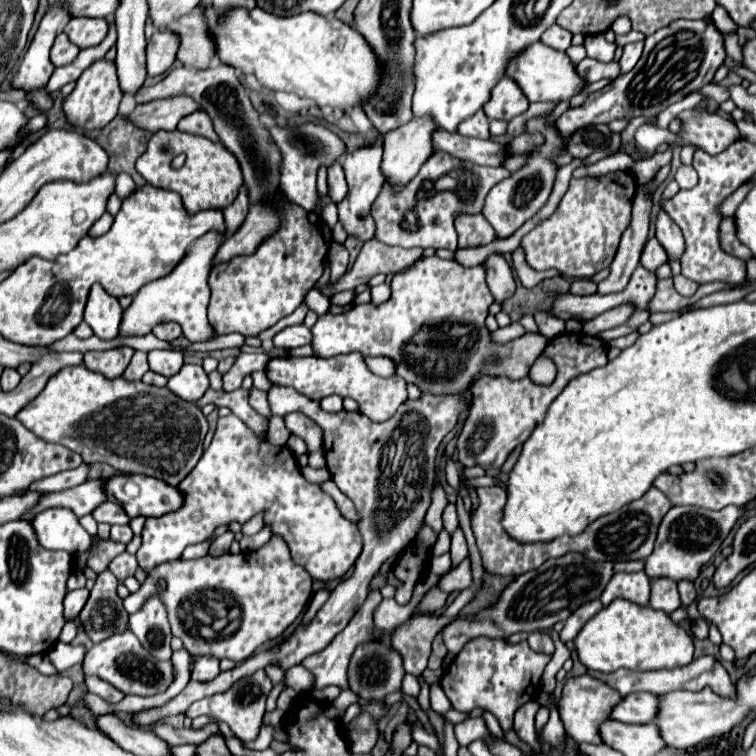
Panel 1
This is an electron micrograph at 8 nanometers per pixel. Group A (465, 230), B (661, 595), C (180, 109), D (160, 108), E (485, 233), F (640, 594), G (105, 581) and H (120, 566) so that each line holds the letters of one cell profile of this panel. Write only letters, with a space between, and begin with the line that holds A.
A E
B
C D
F
G
H

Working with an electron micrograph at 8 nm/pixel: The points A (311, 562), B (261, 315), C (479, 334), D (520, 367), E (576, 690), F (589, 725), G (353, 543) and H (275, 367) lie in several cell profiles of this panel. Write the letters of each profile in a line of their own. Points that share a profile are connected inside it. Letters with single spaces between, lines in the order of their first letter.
A G
B
C D
E F
H

